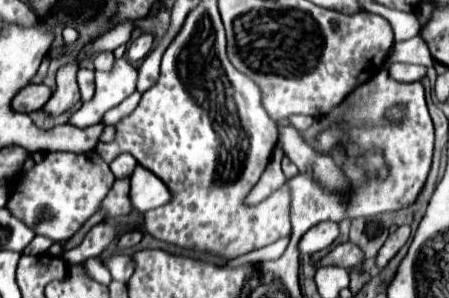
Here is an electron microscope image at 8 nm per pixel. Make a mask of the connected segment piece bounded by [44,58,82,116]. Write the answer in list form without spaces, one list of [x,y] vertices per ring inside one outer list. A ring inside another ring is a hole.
[[[76,58],[74,62],[64,64],[62,68],[58,68],[56,72],[56,90],[52,94],[52,98],[48,100],[48,104],[44,106],[44,110],[52,116],[66,112],[72,104],[76,104],[80,100],[80,92],[78,92],[78,82],[76,82],[76,72],[80,68],[82,58]]]

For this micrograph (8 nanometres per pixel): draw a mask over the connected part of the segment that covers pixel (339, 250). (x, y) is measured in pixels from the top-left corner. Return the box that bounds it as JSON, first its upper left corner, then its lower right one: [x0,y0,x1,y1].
[320,244,364,268]

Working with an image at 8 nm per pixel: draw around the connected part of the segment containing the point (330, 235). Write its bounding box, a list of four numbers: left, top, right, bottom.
[298,222,340,254]

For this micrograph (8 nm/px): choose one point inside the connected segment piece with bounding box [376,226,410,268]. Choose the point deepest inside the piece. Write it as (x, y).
(396, 240)

